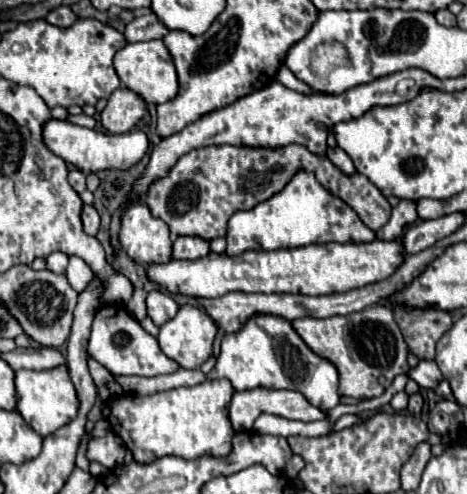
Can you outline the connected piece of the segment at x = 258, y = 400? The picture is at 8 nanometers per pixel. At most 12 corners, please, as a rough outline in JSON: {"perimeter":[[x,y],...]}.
{"perimeter":[[255,388],[235,392],[229,418],[249,432],[263,412],[289,420],[325,420],[301,392]]}

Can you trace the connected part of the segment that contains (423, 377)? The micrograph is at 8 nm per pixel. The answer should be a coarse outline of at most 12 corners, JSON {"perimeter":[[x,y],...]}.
{"perimeter":[[421,360],[409,376],[421,388],[435,388],[443,374],[433,360]]}

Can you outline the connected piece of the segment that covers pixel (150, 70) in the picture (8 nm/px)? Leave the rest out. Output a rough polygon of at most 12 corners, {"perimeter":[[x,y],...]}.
{"perimeter":[[163,40],[115,54],[123,86],[147,104],[179,94]]}

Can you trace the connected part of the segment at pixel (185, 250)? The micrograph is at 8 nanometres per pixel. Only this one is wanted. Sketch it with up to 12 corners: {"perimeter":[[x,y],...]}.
{"perimeter":[[197,236],[173,242],[175,260],[195,260],[209,254],[209,242]]}

